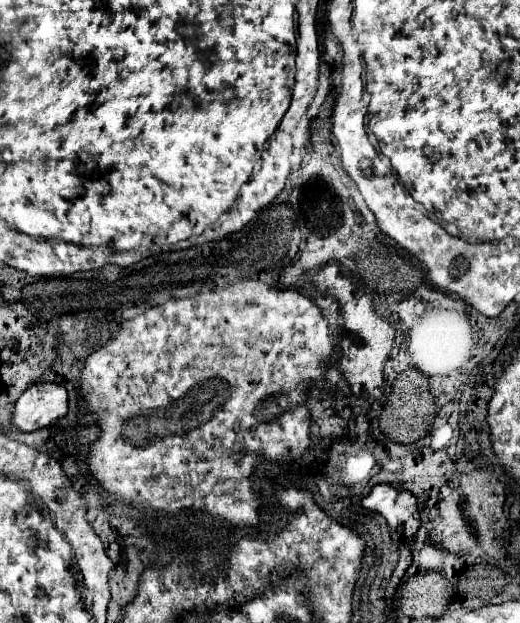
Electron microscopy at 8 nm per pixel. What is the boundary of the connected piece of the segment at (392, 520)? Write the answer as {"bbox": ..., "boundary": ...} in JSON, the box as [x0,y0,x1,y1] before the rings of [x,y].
{"bbox":[363,483,419,539],"boundary":[[[379,483],[363,499],[363,507],[379,511],[387,519],[393,535],[413,539],[419,529],[417,497],[407,489],[397,489],[389,483]]]}

